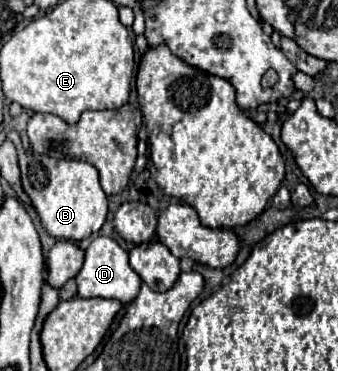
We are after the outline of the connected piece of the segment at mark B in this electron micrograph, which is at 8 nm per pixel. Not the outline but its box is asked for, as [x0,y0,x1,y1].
[17,148,108,242]

